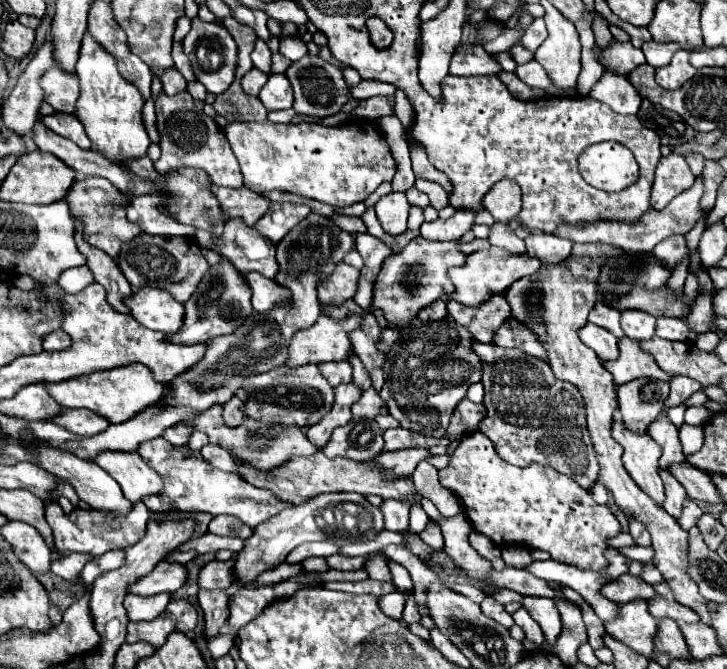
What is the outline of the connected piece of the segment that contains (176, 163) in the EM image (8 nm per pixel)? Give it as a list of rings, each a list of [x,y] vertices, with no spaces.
[[[161,92],[155,100],[157,108],[157,130],[161,134],[161,160],[155,162],[159,172],[169,172],[181,166],[203,168],[209,178],[219,186],[243,186],[243,176],[239,162],[223,134],[223,130],[215,124],[211,116],[199,110],[189,92],[181,92],[177,96],[165,96]]]

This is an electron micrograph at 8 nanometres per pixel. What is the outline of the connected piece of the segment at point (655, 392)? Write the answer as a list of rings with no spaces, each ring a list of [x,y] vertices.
[[[637,378],[631,384],[621,384],[619,394],[619,420],[633,432],[647,432],[649,424],[663,410],[669,394],[669,384],[653,378]]]

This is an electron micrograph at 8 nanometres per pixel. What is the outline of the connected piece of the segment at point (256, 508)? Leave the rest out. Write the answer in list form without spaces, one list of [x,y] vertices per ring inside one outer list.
[[[157,438],[157,440],[147,440],[137,448],[141,458],[161,476],[165,488],[157,496],[145,496],[145,506],[151,512],[169,512],[169,510],[201,510],[209,512],[213,516],[217,514],[231,514],[243,520],[247,526],[255,528],[257,524],[263,524],[277,516],[283,508],[289,504],[279,502],[273,492],[261,490],[245,482],[239,474],[233,472],[223,472],[213,468],[207,460],[203,460],[199,450],[191,450],[187,444],[185,446],[171,446],[167,440]]]

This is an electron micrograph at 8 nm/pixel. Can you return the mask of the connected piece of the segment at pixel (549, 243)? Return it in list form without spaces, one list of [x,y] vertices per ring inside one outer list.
[[[531,232],[525,244],[527,254],[541,260],[541,264],[559,264],[561,260],[565,260],[565,256],[569,256],[573,248],[573,242],[545,232]]]

